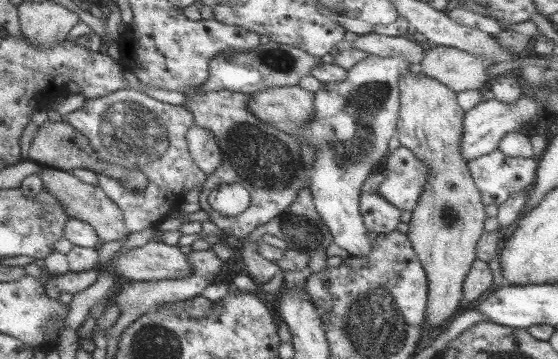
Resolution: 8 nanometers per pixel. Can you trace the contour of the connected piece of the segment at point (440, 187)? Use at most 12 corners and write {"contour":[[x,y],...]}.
{"contour":[[400,79],[398,139],[429,174],[407,236],[427,320],[456,315],[486,219],[457,93]]}

